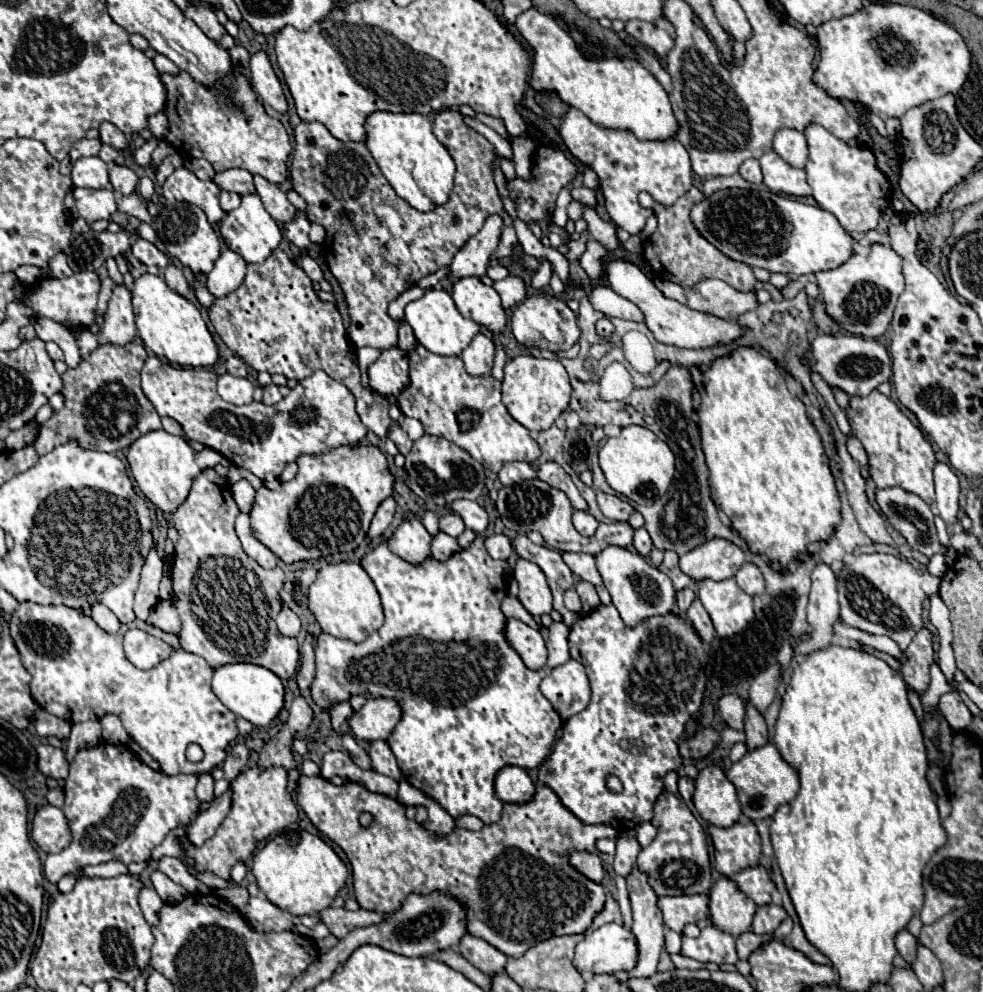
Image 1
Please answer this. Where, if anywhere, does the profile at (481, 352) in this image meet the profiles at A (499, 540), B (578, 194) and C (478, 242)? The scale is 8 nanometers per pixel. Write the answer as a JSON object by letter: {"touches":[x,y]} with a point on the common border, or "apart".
{"A":"apart","B":"apart","C":"apart"}

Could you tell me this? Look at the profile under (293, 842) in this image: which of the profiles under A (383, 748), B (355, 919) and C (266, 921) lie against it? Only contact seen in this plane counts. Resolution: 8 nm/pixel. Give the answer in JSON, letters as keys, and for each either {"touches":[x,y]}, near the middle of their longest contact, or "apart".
{"A":"apart","B":{"touches":[324,909]},"C":{"touches":[276,905]}}

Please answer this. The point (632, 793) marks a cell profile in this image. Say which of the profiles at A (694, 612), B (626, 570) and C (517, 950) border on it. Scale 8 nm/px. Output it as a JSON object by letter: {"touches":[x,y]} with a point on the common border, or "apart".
{"A":{"touches":[697,632]},"B":{"touches":[638,622]},"C":{"touches":[573,813]}}

